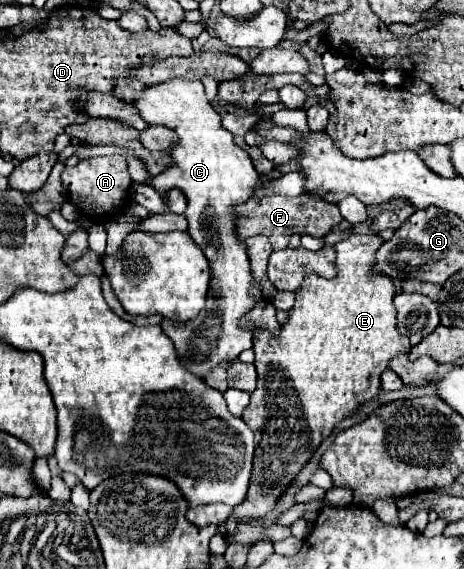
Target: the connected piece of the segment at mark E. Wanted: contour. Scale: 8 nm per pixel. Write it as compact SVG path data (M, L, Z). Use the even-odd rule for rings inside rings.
M350 235L336 243L336 277L324 279L318 275L306 275L302 289L296 293L296 305L290 309L288 323L282 325L278 337L270 337L264 331L254 331L254 353L258 387L250 397L250 405L244 409L242 419L254 431L256 451L250 487L242 505L234 507L232 523L248 523L266 517L276 501L294 483L296 475L310 461L316 447L332 433L336 423L354 411L376 399L380 393L380 375L388 369L390 359L406 355L410 341L404 339L396 329L394 309L394 283L386 275L372 275L372 259L384 241L378 235Z

